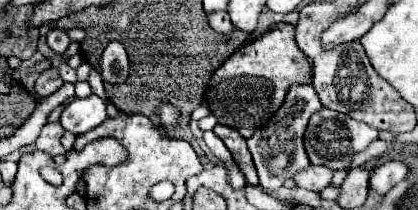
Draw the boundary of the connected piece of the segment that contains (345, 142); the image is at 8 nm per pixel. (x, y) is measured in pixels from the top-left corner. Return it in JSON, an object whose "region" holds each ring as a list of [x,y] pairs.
{"region":[[[322,108],[322,110],[314,112],[308,122],[308,128],[304,132],[304,148],[306,148],[306,154],[312,164],[322,164],[332,170],[342,170],[350,164],[352,154],[364,150],[376,138],[378,138],[378,130],[374,130],[372,126],[352,120],[346,114],[338,114],[328,108]]]}

